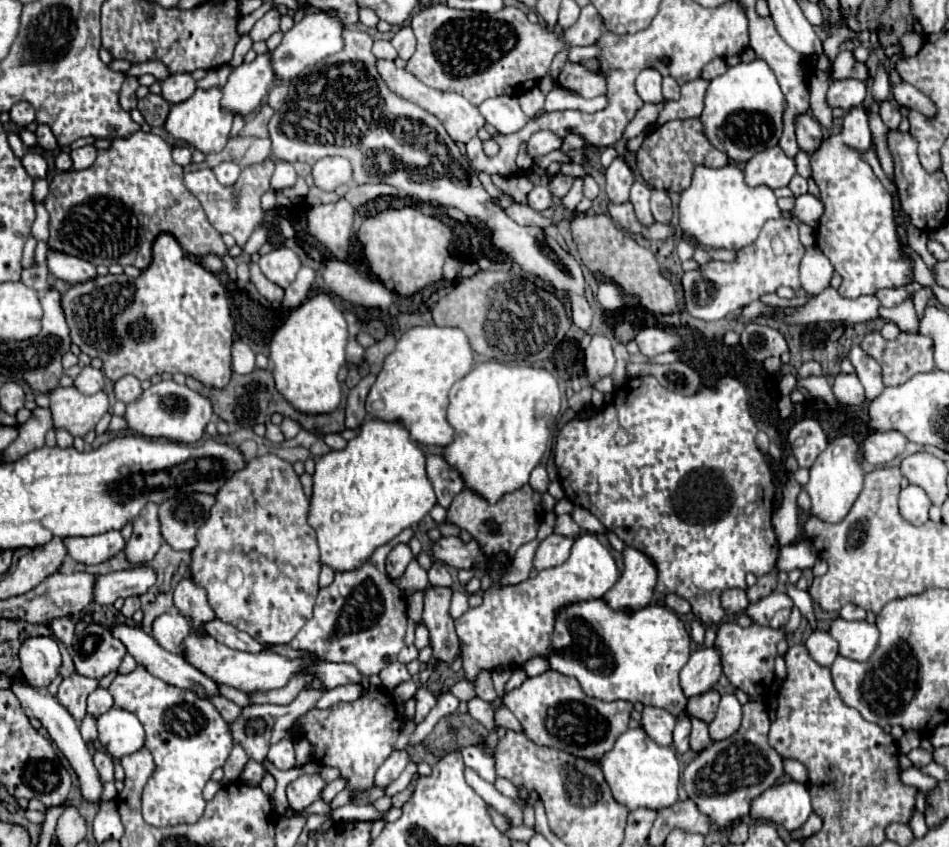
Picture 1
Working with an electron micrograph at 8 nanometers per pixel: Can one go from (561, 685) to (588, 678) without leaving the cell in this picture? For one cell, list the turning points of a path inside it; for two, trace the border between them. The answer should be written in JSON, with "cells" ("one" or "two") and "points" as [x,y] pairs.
{"cells":"two","points":[[551,668],[562,675],[574,677],[588,697],[607,702],[624,700],[630,701],[633,704]]}

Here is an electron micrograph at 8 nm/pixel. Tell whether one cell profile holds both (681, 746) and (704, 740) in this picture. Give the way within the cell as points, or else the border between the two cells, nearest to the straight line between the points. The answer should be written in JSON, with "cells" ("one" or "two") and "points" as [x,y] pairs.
{"cells":"two","points":[[684,715],[687,718],[689,718],[691,723],[691,733],[689,736],[689,744],[691,747],[690,753]]}

